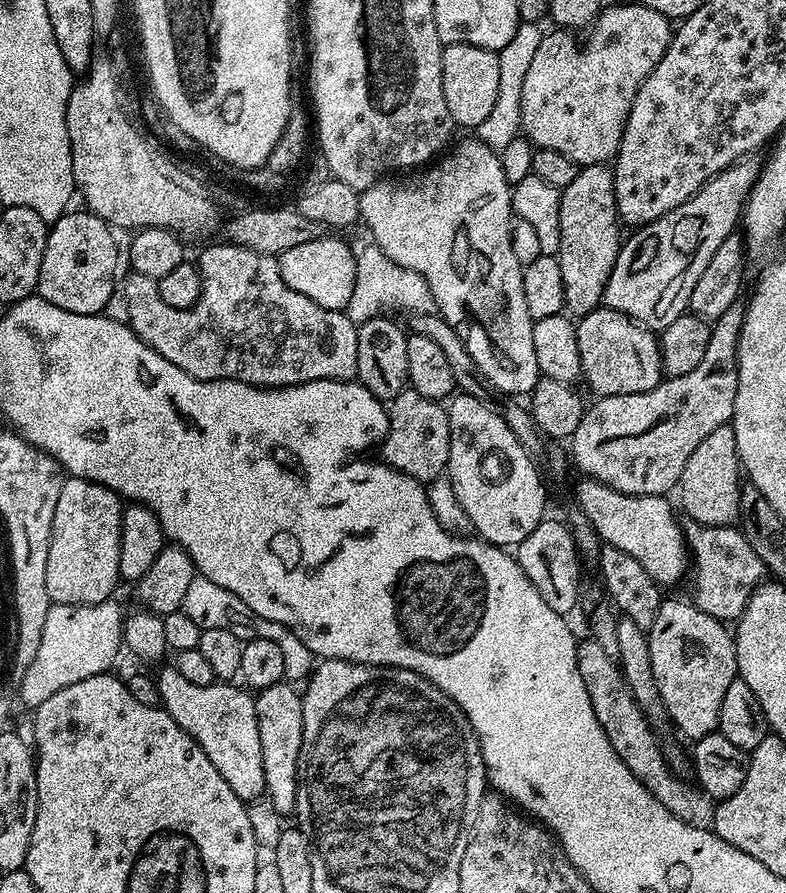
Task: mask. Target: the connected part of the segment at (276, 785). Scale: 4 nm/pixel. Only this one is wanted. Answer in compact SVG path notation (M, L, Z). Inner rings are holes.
M281 682L274 686L266 686L255 693L256 717L258 718L258 738L262 738L262 774L264 775L264 791L266 800L272 803L272 808L282 815L291 817L296 810L296 775L298 774L298 750L302 750L302 706L301 693L295 692L293 685Z

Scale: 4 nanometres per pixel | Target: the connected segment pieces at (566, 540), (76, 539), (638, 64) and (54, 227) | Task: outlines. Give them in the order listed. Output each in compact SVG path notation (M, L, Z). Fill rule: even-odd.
M545 518L540 521L521 544L515 545L514 555L522 566L526 578L534 582L534 590L542 594L542 602L550 606L550 610L561 614L568 614L573 607L577 607L582 591L580 584L580 564L582 557L576 551L576 543L572 537L571 527L563 519L551 520Z
M77 476L65 479L58 506L54 506L52 541L46 558L46 594L52 604L101 604L121 583L118 570L122 500L114 490Z
M642 2L611 4L601 11L595 24L591 25L584 48L580 48L571 31L545 31L526 73L526 79L522 82L520 126L523 135L536 148L558 150L558 154L566 154L566 158L570 158L578 166L602 164L615 157L622 142L622 134L636 92L640 89L642 81L650 74L650 70L658 66L668 43L672 41L673 25L669 17L658 14L658 10L650 10L650 6Z
M65 212L48 229L46 254L42 254L36 292L46 302L58 306L58 310L70 310L70 314L94 316L103 313L118 284L116 263L122 260L121 249L120 252L116 249L115 235L110 225L93 212Z

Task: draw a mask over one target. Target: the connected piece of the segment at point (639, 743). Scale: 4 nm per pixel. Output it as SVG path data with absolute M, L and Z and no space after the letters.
M591 638L581 639L577 643L576 657L578 674L582 674L586 694L590 694L590 706L594 706L594 718L598 718L598 726L606 730L606 738L610 738L610 746L614 746L618 758L622 758L622 762L630 766L630 774L634 774L634 778L638 778L638 782L642 782L642 786L646 786L646 790L650 790L650 794L654 794L654 798L658 798L658 802L662 802L662 806L666 806L670 814L674 814L679 820L691 821L692 796L688 793L687 786L680 781L683 779L669 768L665 753L660 753L656 736L652 733L653 725L628 689L619 663Z

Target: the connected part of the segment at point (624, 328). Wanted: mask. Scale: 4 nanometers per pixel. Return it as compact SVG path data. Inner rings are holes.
M598 307L590 314L579 317L575 321L578 338L578 358L580 359L580 375L583 383L588 383L596 391L597 397L621 396L622 394L638 394L646 390L654 390L664 376L664 367L660 357L660 342L657 333L652 329L636 323L626 314L613 308Z

